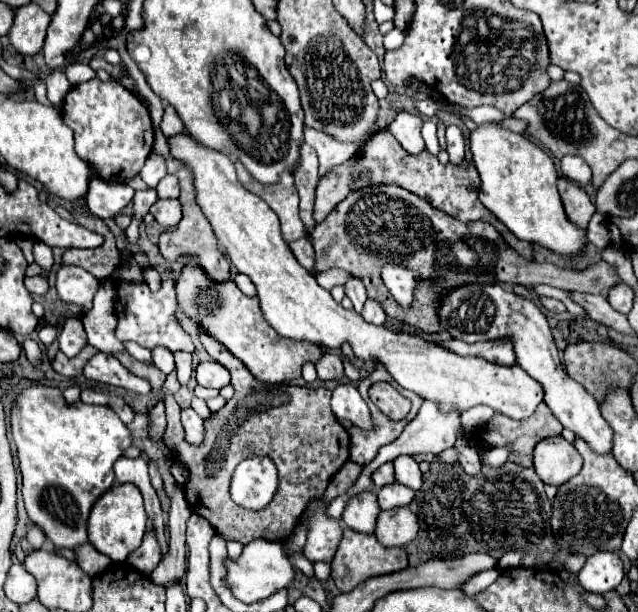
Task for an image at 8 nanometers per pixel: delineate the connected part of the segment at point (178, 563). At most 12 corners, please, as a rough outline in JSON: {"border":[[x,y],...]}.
{"border":[[164,481],[172,497],[168,553],[150,573],[172,587],[186,571],[186,521],[192,515],[184,491]]}

